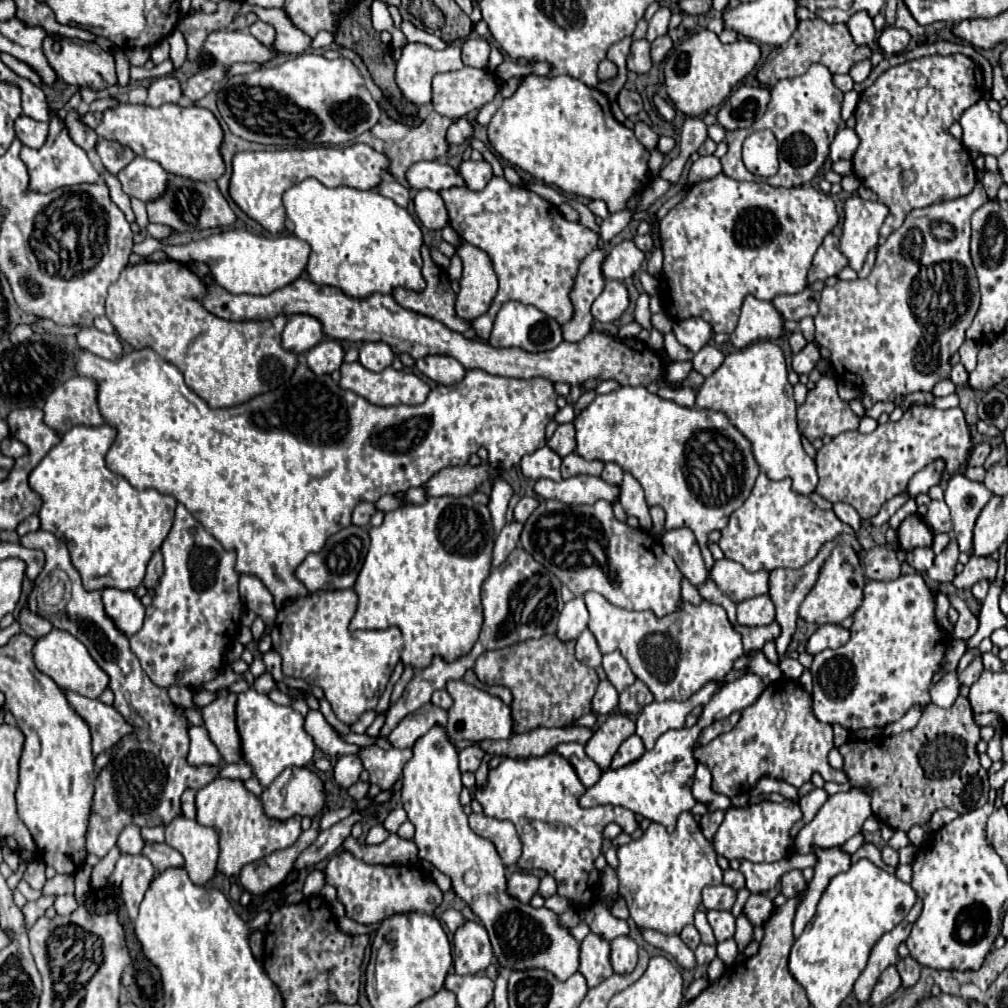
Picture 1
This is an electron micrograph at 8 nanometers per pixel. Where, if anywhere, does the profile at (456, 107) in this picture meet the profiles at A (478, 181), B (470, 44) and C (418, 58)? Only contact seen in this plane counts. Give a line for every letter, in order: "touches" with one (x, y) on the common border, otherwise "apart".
A: apart
B: touches (476, 67)
C: touches (435, 75)

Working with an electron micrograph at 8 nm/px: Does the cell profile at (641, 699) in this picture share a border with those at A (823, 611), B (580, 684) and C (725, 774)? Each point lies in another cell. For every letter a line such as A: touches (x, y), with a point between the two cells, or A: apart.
A: apart
B: apart
C: apart

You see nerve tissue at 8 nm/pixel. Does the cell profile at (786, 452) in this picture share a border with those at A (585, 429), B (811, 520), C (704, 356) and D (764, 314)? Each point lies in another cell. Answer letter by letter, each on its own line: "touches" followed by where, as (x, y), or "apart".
A: touches (736, 429)
B: touches (783, 479)
C: touches (719, 367)
D: touches (753, 343)

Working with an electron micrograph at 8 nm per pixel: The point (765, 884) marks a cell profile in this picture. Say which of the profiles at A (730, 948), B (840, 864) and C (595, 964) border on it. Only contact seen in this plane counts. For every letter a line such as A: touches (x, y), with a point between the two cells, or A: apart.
A: apart
B: touches (815, 858)
C: apart

